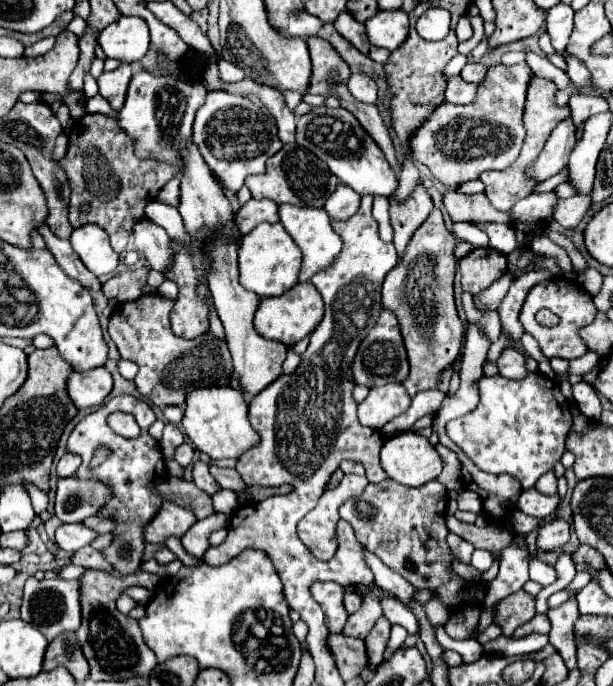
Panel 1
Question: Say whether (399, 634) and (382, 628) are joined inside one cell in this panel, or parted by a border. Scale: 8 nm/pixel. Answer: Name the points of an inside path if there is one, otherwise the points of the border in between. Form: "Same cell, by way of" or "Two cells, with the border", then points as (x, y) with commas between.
Two cells, with the border (384, 663), (383, 654), (385, 648), (387, 647), (389, 636), (391, 635), (392, 624)

